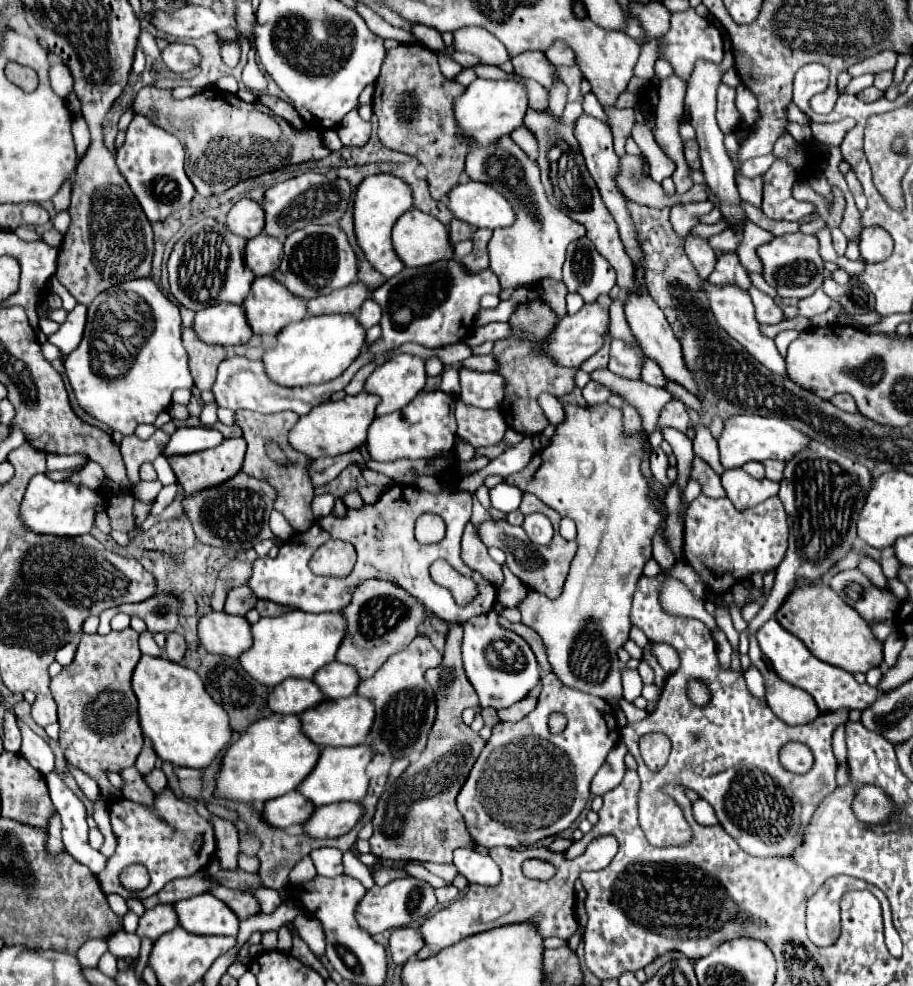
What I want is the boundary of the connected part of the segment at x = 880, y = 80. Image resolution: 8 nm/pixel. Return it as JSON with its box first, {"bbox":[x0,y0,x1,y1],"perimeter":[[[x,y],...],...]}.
{"bbox":[874,70,894,90],"perimeter":[[[884,70],[884,72],[878,72],[876,74],[876,80],[874,80],[874,86],[880,88],[880,90],[886,90],[894,80],[894,70]]]}

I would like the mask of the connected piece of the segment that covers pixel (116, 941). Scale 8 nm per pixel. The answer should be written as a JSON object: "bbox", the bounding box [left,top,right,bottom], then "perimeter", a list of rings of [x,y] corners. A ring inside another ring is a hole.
{"bbox":[108,932,140,960],"perimeter":[[[118,932],[118,934],[110,936],[110,940],[108,940],[108,950],[110,950],[110,954],[116,956],[118,960],[124,960],[124,958],[138,960],[138,956],[140,956],[140,940],[138,940],[136,934]]]}

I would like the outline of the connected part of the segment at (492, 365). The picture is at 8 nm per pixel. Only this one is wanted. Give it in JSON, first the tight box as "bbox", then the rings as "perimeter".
{"bbox":[462,356,496,372],"perimeter":[[[470,356],[462,362],[464,368],[470,370],[480,370],[480,372],[488,372],[488,370],[496,370],[496,360],[492,356]]]}

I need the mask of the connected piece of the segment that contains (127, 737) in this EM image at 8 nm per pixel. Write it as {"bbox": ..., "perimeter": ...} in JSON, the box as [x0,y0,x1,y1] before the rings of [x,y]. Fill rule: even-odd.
{"bbox":[50,628,144,802],"perimeter":[[[132,628],[120,632],[112,630],[106,636],[82,632],[72,664],[64,666],[50,682],[52,696],[58,704],[60,748],[68,764],[98,782],[102,796],[108,802],[122,798],[122,792],[110,784],[108,774],[134,766],[134,760],[144,746],[138,728],[136,700],[130,692],[130,672],[140,656],[138,632]]]}

